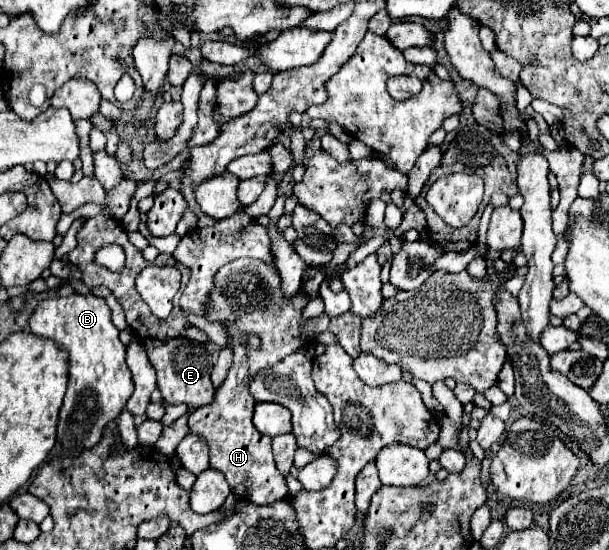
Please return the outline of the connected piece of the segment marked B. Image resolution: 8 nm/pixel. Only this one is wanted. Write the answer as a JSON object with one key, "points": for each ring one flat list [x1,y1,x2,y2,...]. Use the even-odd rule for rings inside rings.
{"points":[[69,295,43,299,29,319,31,333,51,339,61,351,69,353,69,385,59,411,57,441,65,457,77,457,95,447,109,421,117,419,133,395,133,379,125,363,127,347,119,341,119,329,111,323,105,299,95,295]]}

